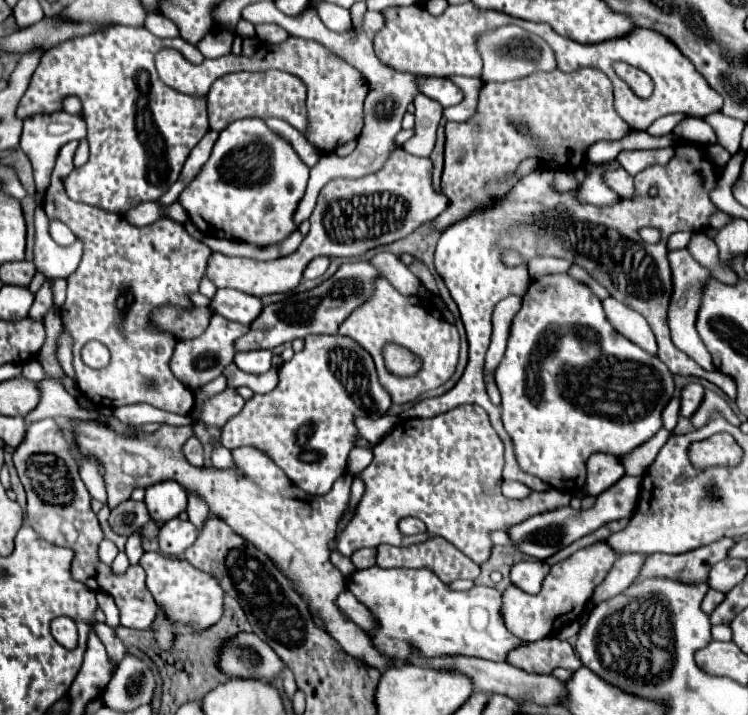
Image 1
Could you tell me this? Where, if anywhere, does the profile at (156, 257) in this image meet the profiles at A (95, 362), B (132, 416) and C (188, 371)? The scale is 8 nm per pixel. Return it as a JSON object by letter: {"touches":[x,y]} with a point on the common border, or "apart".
{"A":{"touches":[90,366]},"B":{"touches":[153,406]},"C":{"touches":[173,373]}}

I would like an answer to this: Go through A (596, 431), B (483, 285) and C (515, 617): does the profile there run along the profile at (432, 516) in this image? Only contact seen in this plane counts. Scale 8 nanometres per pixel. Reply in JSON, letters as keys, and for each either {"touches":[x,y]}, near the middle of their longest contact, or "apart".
{"A":{"touches":[561,490]},"B":{"touches":[489,422]},"C":"apart"}

